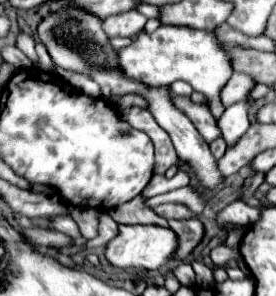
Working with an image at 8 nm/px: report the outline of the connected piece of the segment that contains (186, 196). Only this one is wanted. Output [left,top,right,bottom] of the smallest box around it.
[144,188,204,216]

